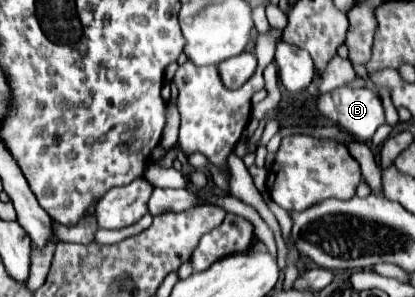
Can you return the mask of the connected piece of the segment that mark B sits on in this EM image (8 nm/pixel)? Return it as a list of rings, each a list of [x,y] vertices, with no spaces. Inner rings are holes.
[[[335,88],[317,98],[317,114],[341,126],[359,142],[369,140],[385,122],[381,100],[367,88]]]

